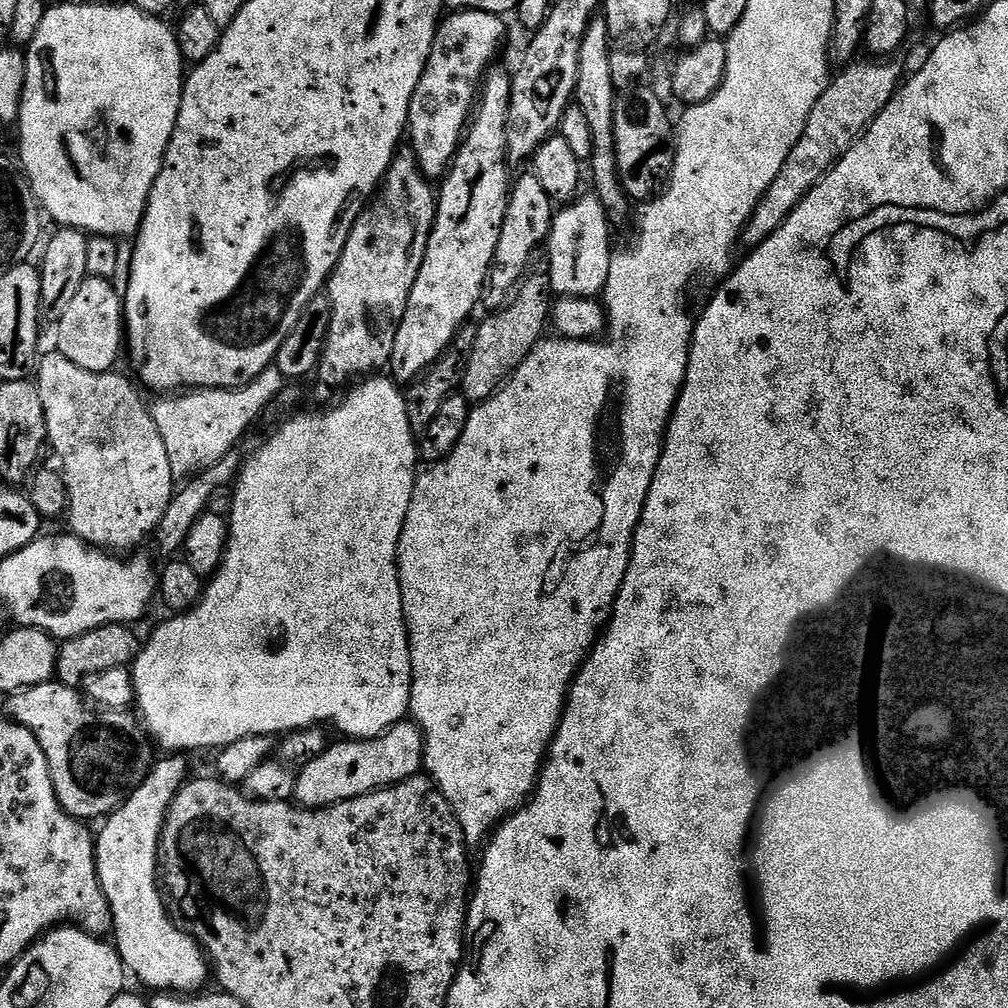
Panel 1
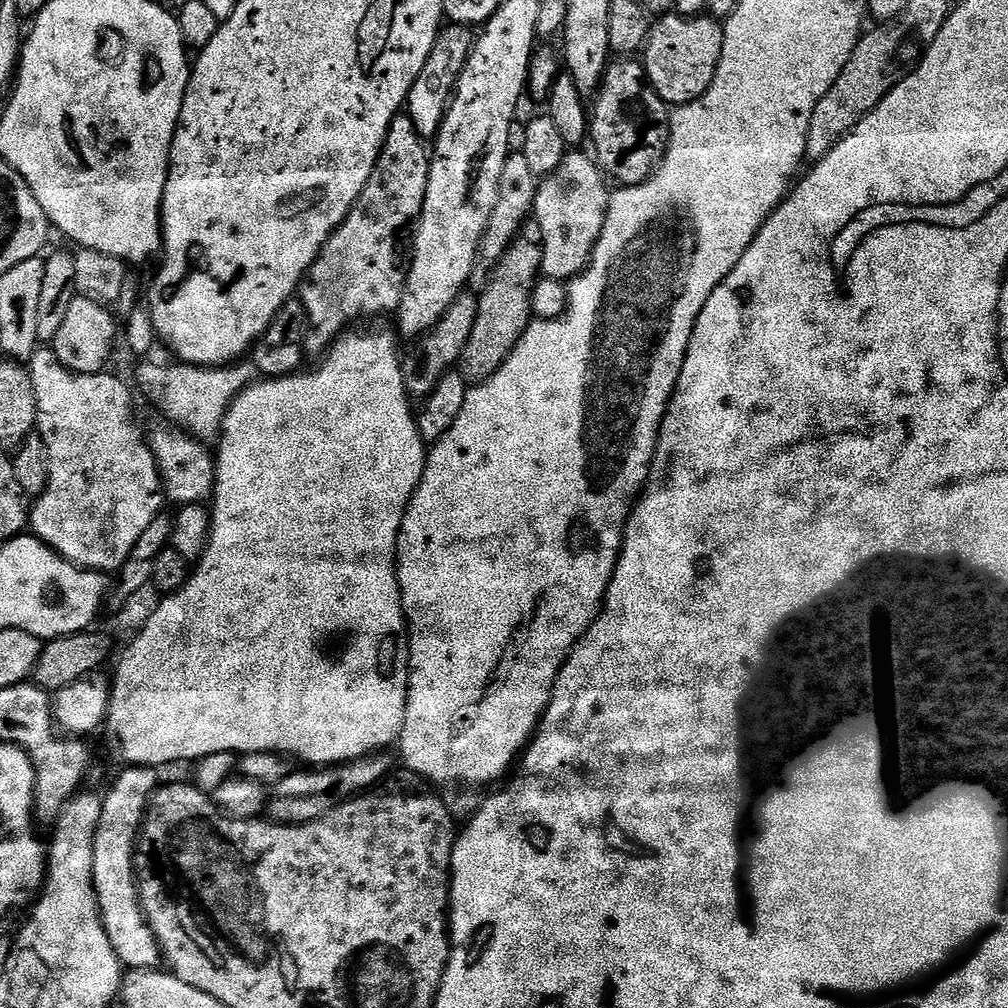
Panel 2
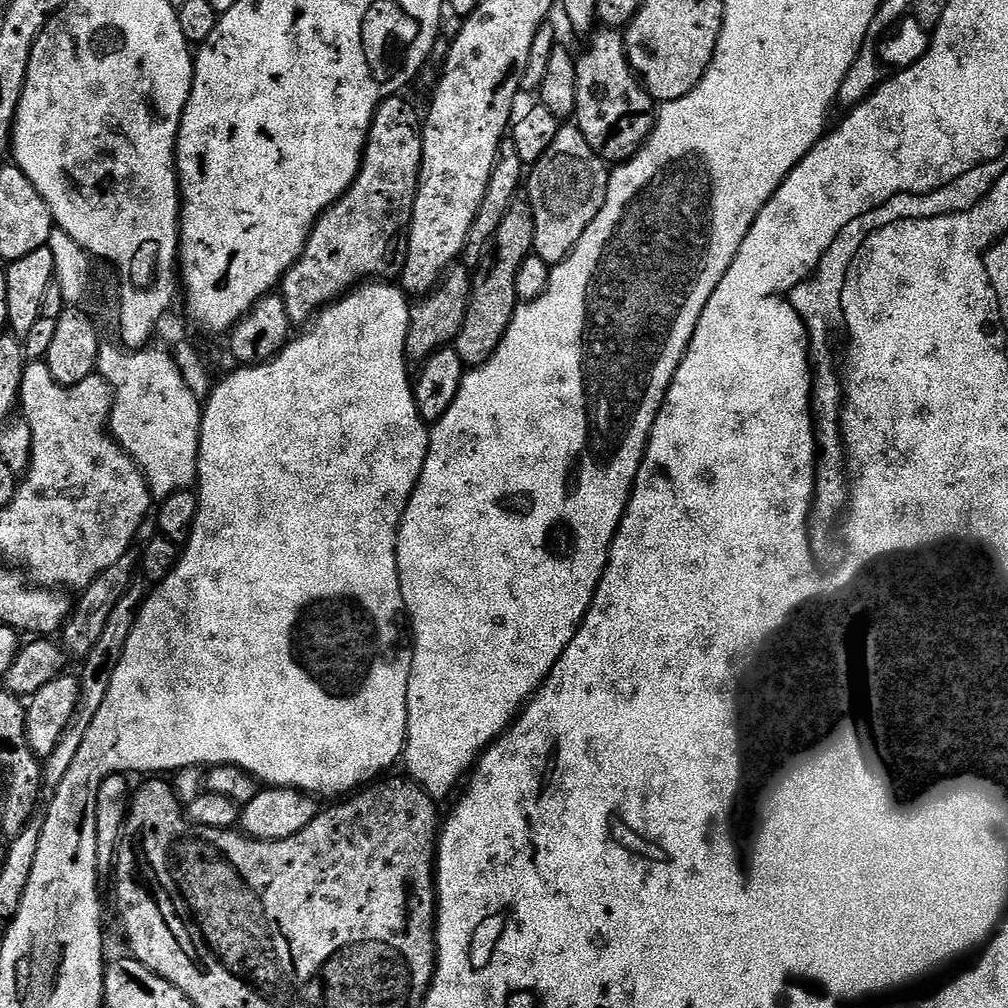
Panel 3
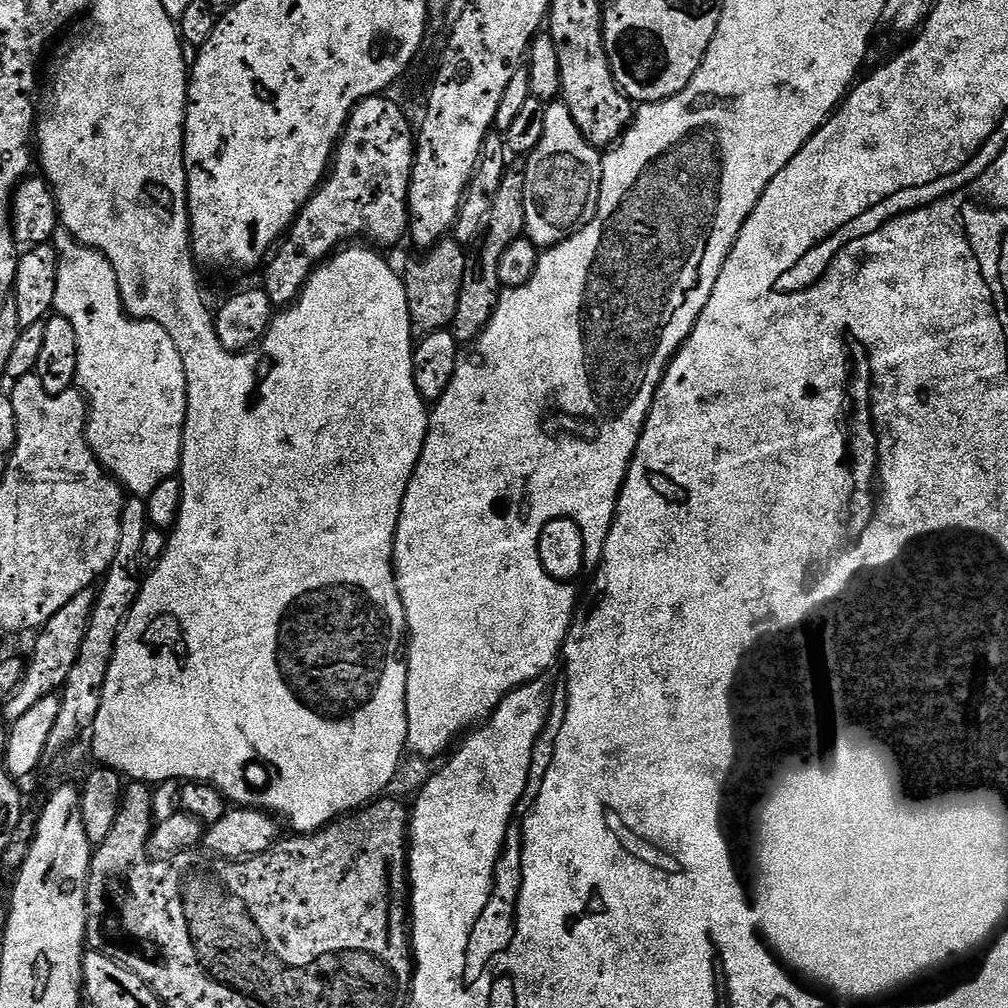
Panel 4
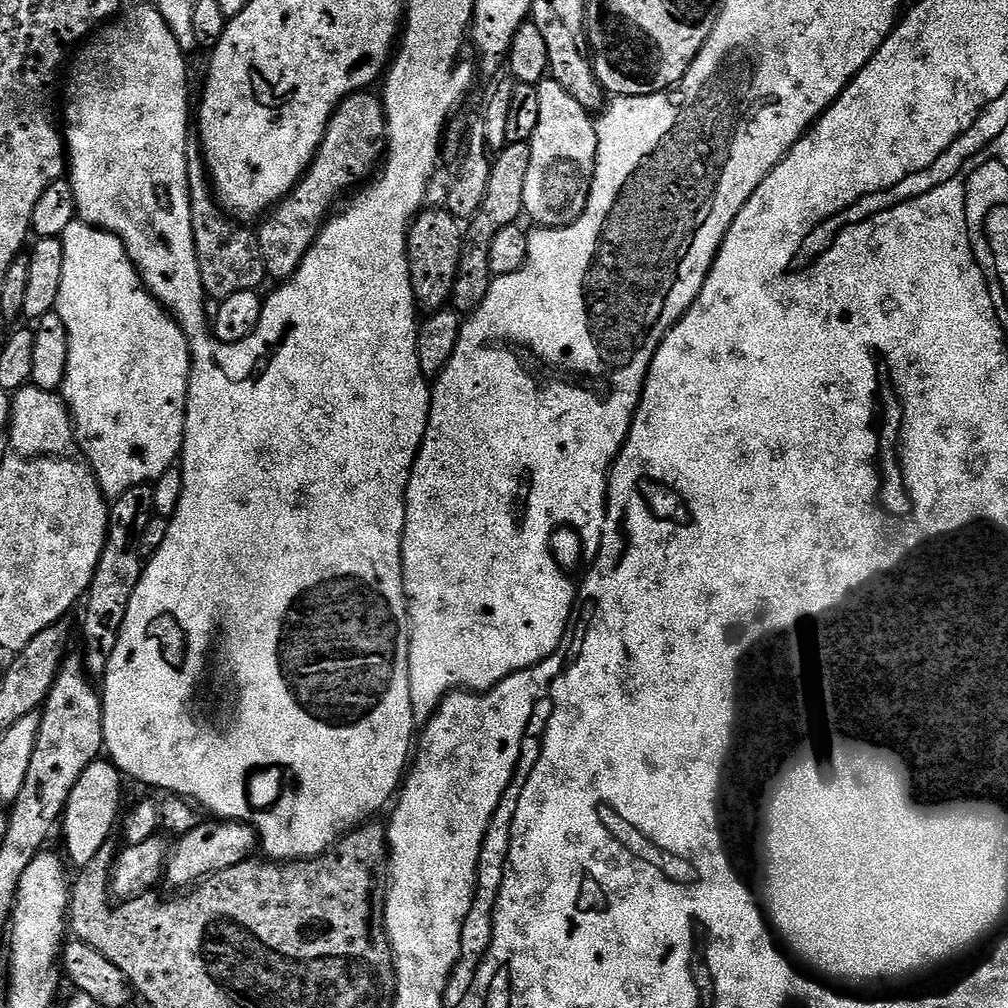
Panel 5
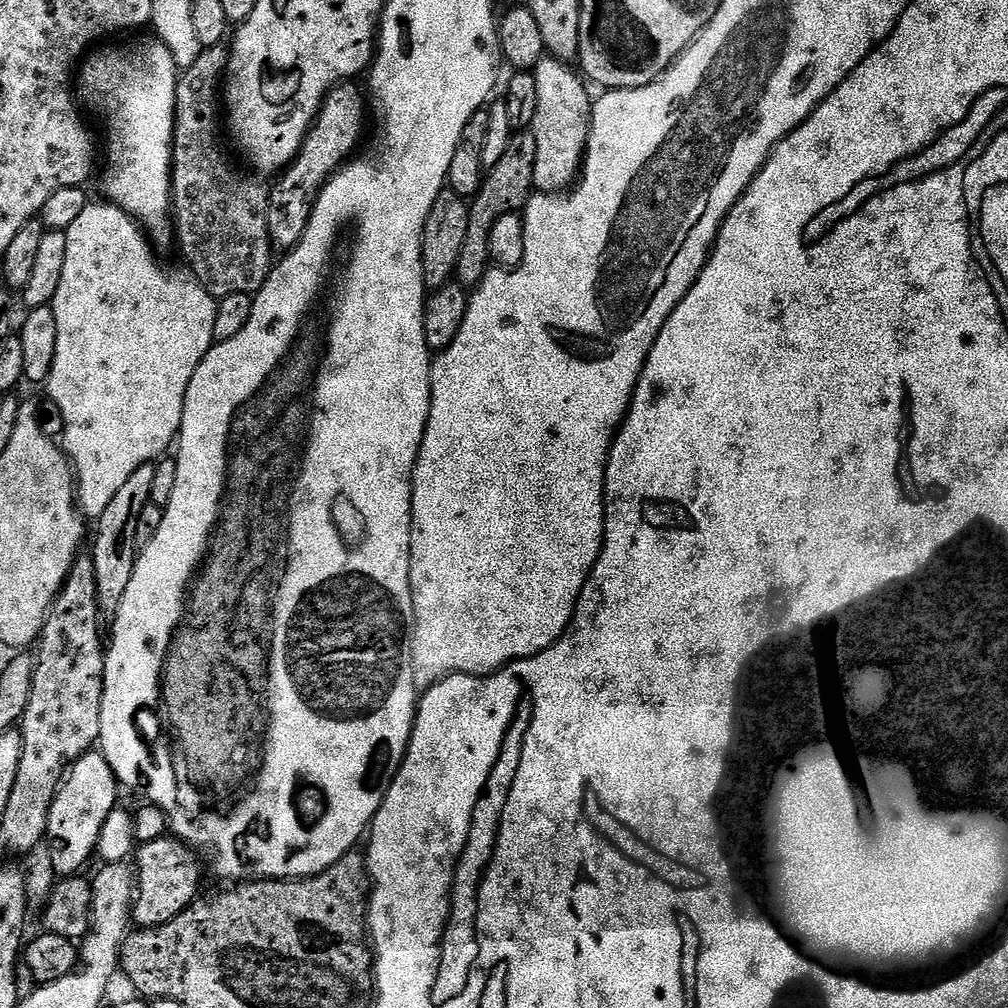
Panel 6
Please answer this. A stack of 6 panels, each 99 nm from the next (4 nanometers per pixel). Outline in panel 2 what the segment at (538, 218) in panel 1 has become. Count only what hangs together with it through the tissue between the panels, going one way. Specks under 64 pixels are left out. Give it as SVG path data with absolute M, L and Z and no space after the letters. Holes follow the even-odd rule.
M522 150L509 151L506 166L502 166L502 178L498 182L498 202L494 202L494 210L490 214L490 222L486 226L486 234L480 243L480 254L476 258L476 265L472 277L468 279L468 288L479 294L488 284L488 277L492 274L497 262L506 254L512 240L520 233L520 227L530 219L536 207L536 195L540 189L540 180L530 170L530 161Z

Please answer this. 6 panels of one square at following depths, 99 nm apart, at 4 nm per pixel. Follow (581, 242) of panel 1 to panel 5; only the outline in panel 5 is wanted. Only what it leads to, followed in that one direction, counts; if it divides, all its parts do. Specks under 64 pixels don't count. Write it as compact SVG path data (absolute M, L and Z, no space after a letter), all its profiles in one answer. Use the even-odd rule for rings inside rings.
M545 78L538 85L538 130L534 130L532 139L528 144L530 150L530 170L526 170L526 190L522 190L524 199L524 216L533 220L533 225L542 228L564 228L573 224L586 210L592 179L596 169L596 151L598 138L596 125L589 109L583 108L558 82Z

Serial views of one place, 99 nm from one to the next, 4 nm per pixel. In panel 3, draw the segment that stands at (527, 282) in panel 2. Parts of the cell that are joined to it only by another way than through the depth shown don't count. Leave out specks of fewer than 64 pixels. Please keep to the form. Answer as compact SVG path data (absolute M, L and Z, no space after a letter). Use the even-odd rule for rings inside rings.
M518 198L510 206L506 218L502 218L502 226L498 226L498 234L495 240L491 241L490 254L485 255L484 261L471 273L472 297L470 298L470 306L466 310L466 322L462 322L462 330L457 334L454 341L458 358L462 358L464 365L479 366L484 364L492 357L494 350L498 350L498 346L502 342L502 338L506 334L506 330L510 326L510 322L514 318L518 307L515 279L518 276L520 263L527 256L533 255L533 252L534 214L532 213L532 206L528 203L527 199Z

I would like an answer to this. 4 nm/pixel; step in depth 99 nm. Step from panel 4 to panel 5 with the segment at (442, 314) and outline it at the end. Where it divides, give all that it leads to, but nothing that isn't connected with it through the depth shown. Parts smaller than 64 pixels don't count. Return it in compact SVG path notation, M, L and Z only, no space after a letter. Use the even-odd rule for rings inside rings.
M423 209L408 229L408 269L410 286L416 299L416 307L421 313L440 311L452 300L454 278L458 274L460 249L464 246L464 232L459 220L447 209Z

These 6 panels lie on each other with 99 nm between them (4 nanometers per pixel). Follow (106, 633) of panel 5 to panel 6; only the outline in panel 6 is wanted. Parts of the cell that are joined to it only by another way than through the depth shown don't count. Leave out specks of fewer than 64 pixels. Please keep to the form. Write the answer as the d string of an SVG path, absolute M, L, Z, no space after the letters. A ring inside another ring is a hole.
M155 463L138 466L138 470L134 470L134 474L130 474L126 486L122 486L122 490L118 490L118 494L114 494L114 498L110 498L110 506L106 506L106 510L102 510L102 514L95 521L96 541L92 544L90 555L94 566L96 598L101 617L115 617L118 606L122 602L122 594L126 594L126 586L130 584L130 574L134 574L138 555L136 543L138 514L142 514L142 510L150 502L155 473Z

